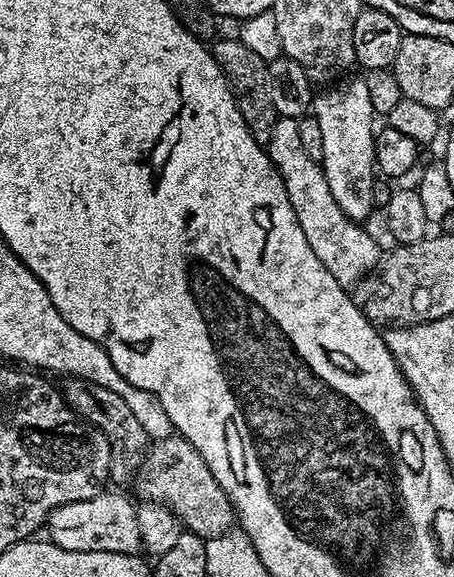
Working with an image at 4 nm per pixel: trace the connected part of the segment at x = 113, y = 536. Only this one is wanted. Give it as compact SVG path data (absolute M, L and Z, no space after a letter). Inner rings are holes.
M110 489L87 501L75 501L67 505L59 505L49 515L47 524L48 538L63 549L71 549L75 553L127 553L136 555L142 550L139 537L139 517L134 500L125 495L116 495Z

